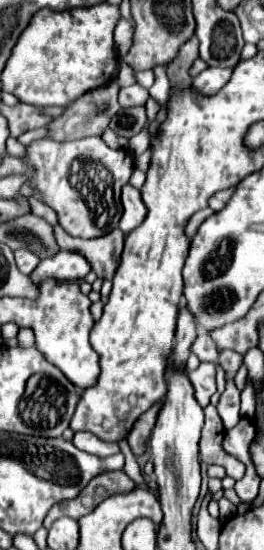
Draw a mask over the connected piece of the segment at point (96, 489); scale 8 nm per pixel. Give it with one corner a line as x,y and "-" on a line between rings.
104,471
102,475
94,477
88,483
88,489
84,489
80,493
80,497
54,505
48,513
48,517
44,519
44,527
50,529
50,525
64,515
68,515
72,519
80,519
80,517
92,513
106,497
110,497
114,493
126,493
132,489
136,489
136,483
124,471

